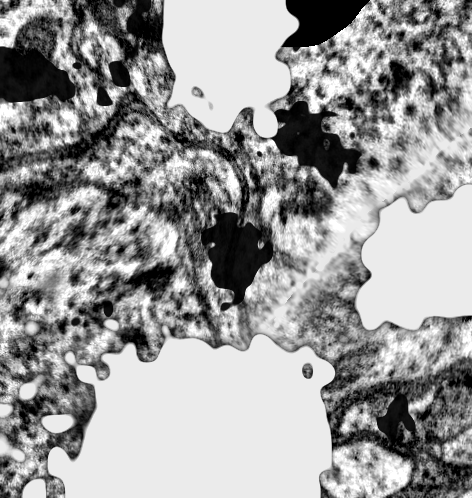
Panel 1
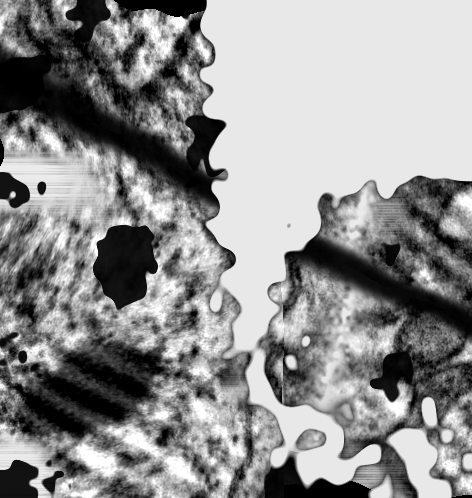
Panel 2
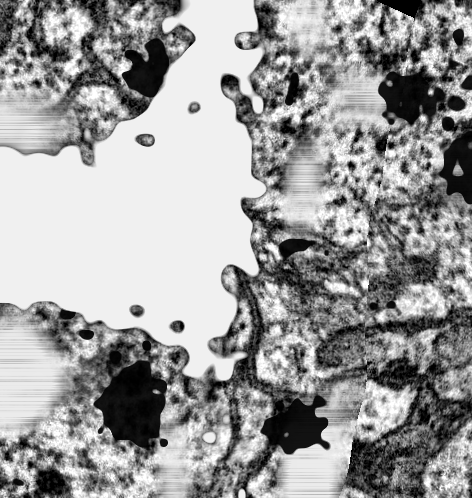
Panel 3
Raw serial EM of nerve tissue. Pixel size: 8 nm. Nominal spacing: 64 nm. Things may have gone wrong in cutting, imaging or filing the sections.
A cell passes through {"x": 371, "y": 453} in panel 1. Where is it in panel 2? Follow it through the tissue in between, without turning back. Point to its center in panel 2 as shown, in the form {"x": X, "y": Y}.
{"x": 364, "y": 410}

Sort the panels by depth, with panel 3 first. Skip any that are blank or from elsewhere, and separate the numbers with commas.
3, 1, 2

